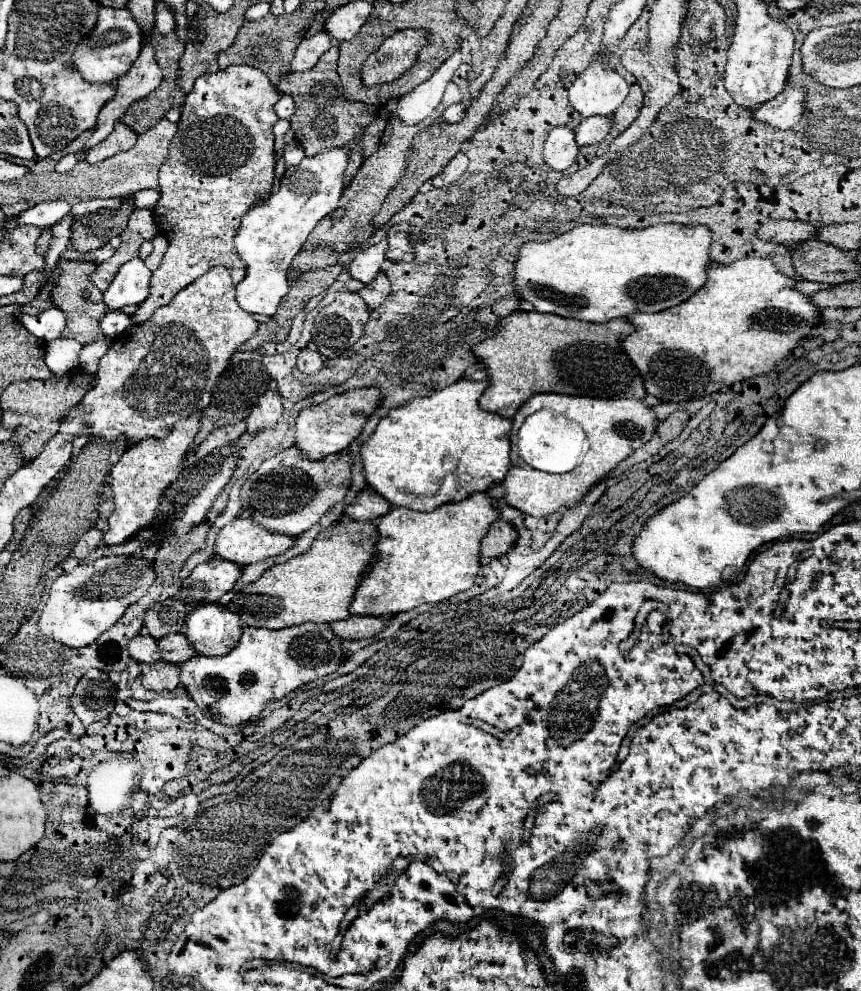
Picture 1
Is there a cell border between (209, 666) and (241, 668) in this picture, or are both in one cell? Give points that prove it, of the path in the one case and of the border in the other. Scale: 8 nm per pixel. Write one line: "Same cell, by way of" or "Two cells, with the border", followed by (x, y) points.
Same cell, by way of (225, 666)

